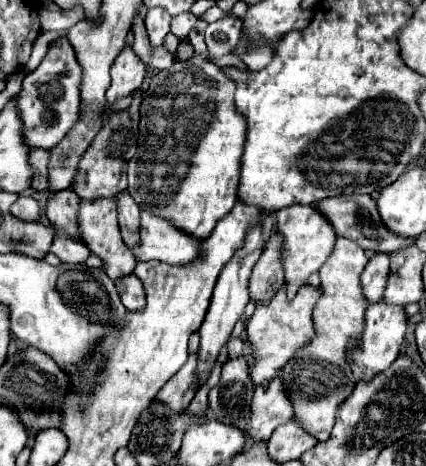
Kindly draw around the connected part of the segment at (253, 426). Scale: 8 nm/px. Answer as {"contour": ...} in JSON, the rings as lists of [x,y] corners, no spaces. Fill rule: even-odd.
{"contour":[[[271,380],[267,388],[255,388],[245,424],[245,436],[253,442],[267,442],[273,430],[291,420],[291,404],[279,388],[279,380]]]}

